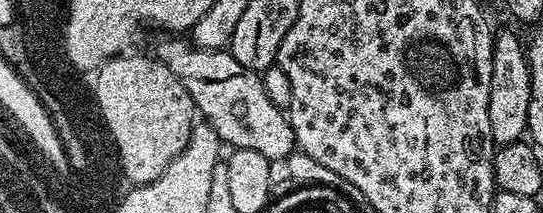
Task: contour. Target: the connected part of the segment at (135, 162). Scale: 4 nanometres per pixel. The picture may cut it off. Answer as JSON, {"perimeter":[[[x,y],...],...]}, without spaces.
{"perimeter":[[[121,55],[112,57],[100,66],[100,103],[107,113],[108,123],[111,125],[111,134],[115,152],[118,154],[118,165],[123,176],[132,180],[133,186],[145,185],[158,179],[170,167],[170,163],[188,146],[192,138],[192,126],[197,120],[196,104],[190,99],[186,87],[176,75],[166,67],[163,61],[152,57],[132,57]]]}

